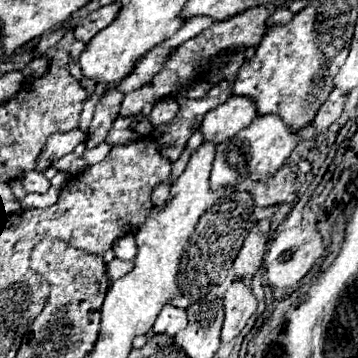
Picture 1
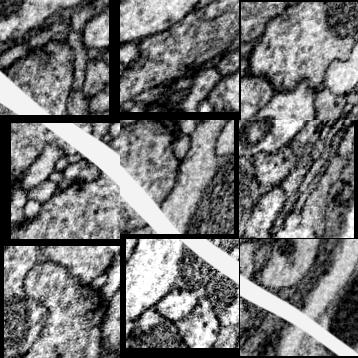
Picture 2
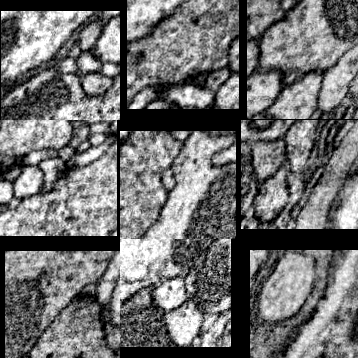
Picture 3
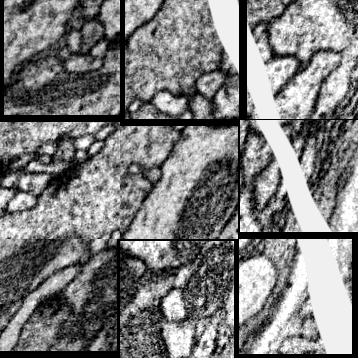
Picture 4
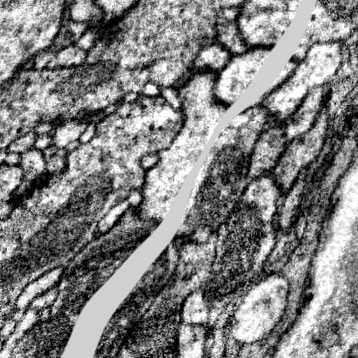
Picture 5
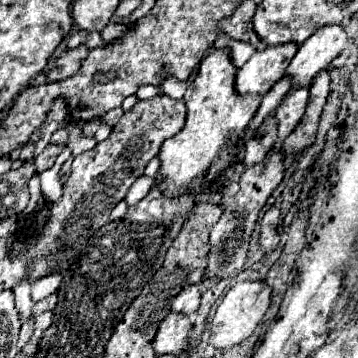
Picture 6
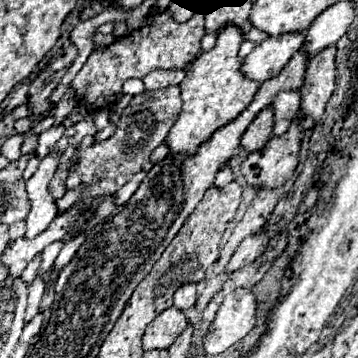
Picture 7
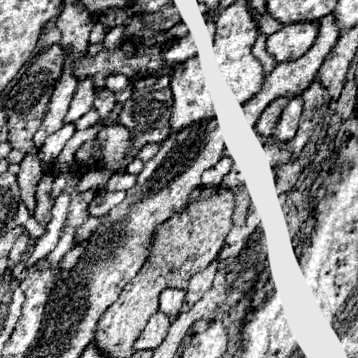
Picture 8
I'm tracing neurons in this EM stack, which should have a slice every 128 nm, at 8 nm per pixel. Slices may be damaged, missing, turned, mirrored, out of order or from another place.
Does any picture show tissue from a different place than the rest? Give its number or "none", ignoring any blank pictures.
none

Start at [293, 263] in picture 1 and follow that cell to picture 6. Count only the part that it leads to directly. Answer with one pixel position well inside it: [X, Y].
[245, 306]

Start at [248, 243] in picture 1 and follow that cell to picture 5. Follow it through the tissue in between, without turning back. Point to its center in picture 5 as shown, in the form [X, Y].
[302, 152]

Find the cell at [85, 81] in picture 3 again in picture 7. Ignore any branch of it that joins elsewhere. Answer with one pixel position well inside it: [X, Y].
[41, 90]

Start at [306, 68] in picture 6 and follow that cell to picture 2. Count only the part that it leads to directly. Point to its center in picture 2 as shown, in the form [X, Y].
[290, 115]

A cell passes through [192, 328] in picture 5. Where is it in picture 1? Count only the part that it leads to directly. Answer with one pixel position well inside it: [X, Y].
[202, 339]

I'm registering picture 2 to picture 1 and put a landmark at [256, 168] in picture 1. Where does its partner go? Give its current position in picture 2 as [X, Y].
[261, 154]

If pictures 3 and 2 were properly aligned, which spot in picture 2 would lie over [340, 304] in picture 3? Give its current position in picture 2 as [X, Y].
[335, 284]

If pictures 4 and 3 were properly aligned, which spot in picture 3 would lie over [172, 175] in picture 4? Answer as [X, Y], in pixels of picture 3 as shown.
[177, 177]

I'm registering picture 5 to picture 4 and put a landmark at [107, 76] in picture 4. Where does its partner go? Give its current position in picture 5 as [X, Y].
[100, 73]

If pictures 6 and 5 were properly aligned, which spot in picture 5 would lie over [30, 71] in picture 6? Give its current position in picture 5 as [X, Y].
[22, 65]

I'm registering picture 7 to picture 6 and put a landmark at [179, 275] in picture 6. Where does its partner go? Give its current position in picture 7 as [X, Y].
[180, 273]

